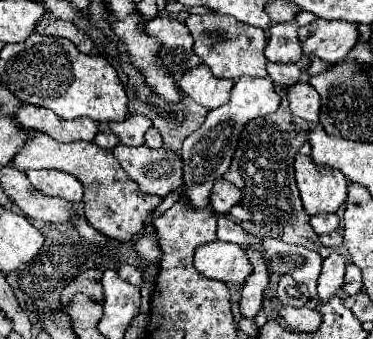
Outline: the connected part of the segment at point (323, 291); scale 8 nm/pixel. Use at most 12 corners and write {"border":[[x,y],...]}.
{"border":[[330,253],[318,279],[320,299],[338,293],[346,257]]}

